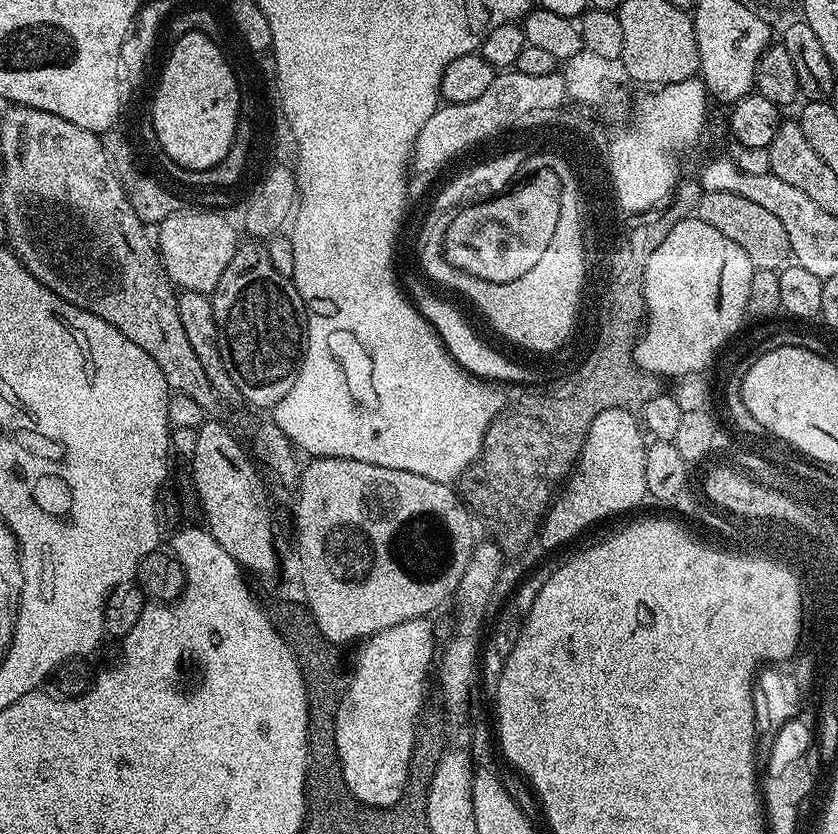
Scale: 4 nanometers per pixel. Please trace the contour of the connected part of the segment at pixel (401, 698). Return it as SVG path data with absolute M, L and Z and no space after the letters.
M427 619L407 620L406 622L398 622L398 626L390 626L381 632L375 632L374 635L367 637L363 641L364 649L360 652L360 657L356 660L356 673L351 673L348 681L348 688L344 692L342 702L338 706L338 718L336 719L336 745L340 747L341 756L344 758L344 769L348 776L348 782L355 788L356 795L364 797L374 804L386 804L388 801L396 799L398 791L404 791L408 784L408 767L410 766L411 748L415 744L415 736L418 727L418 721L421 719L420 707L424 704L424 687L428 684L428 671L433 671L434 657L438 652L438 644L436 648L436 636L432 633L432 628L428 625Z

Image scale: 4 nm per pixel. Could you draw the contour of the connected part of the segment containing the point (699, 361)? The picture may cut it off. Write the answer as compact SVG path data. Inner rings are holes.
M695 218L680 220L664 236L660 245L651 249L652 263L648 267L647 296L651 304L651 327L641 340L635 343L636 363L657 378L664 376L696 376L703 368L717 359L718 350L729 343L727 341L746 320L748 299L750 298L750 278L754 271L746 250L730 242L726 234L714 230L710 222Z

